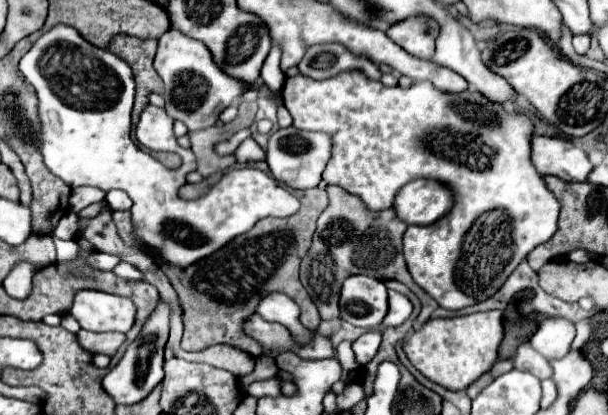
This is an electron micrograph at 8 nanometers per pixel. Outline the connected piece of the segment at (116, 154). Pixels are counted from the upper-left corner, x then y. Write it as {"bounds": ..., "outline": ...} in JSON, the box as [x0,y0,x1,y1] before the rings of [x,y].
{"bounds":[19,23,299,269],"outline":[[[61,23],[51,31],[47,31],[45,35],[41,35],[19,61],[19,71],[35,87],[39,97],[39,119],[43,125],[39,137],[39,149],[49,171],[61,177],[71,187],[91,185],[103,191],[111,191],[111,189],[125,191],[135,205],[131,207],[131,223],[135,227],[133,231],[135,237],[169,265],[181,269],[189,267],[199,259],[213,255],[237,235],[247,233],[259,219],[289,217],[297,213],[299,199],[293,197],[277,181],[271,183],[271,177],[265,175],[263,171],[257,171],[255,167],[243,167],[225,173],[221,181],[209,189],[207,195],[199,197],[205,199],[205,203],[203,201],[199,203],[195,199],[191,201],[181,199],[179,189],[187,183],[187,175],[197,169],[195,153],[191,149],[183,149],[177,143],[177,155],[181,155],[183,163],[179,169],[171,171],[165,165],[161,165],[157,159],[153,159],[149,153],[141,151],[131,141],[131,109],[135,97],[133,71],[117,55],[109,53],[107,49],[97,49],[89,41],[81,39],[81,35],[77,35],[77,29]]]}

